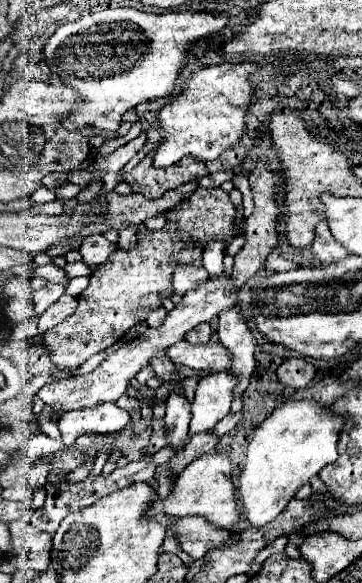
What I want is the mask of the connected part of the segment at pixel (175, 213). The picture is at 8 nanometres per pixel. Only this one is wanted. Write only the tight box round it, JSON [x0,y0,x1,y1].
[43,188,237,370]

